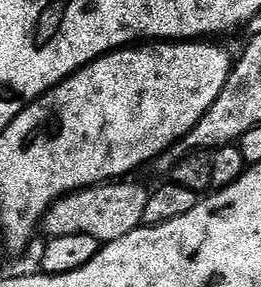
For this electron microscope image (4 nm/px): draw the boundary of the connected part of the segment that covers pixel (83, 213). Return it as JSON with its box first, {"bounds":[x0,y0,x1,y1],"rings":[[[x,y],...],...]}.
{"bounds":[42,182,151,245],"rings":[[[131,182],[92,184],[89,188],[81,188],[54,201],[42,221],[42,231],[47,231],[48,237],[57,238],[65,238],[68,234],[89,234],[89,238],[97,238],[100,245],[125,238],[125,234],[137,230],[143,224],[145,205],[151,197],[148,189],[143,189],[139,184],[127,183]]]}

